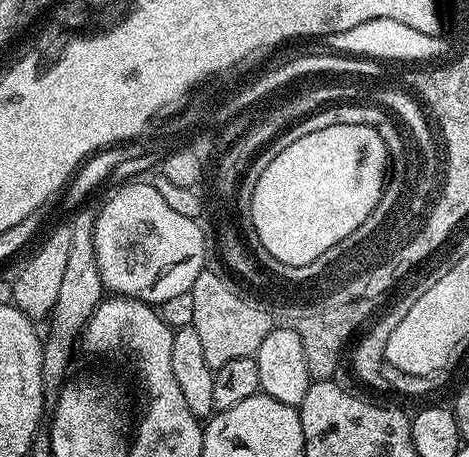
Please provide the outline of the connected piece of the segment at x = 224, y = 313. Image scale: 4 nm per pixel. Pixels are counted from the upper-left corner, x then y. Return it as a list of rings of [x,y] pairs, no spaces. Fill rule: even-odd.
[[[203,270],[198,278],[194,278],[191,300],[190,326],[198,330],[204,358],[213,370],[226,366],[226,362],[234,358],[255,356],[258,346],[262,346],[262,338],[266,338],[266,334],[270,334],[274,327],[273,317],[268,317],[269,313],[263,307],[244,302],[239,291],[235,292],[218,273],[210,270]]]

